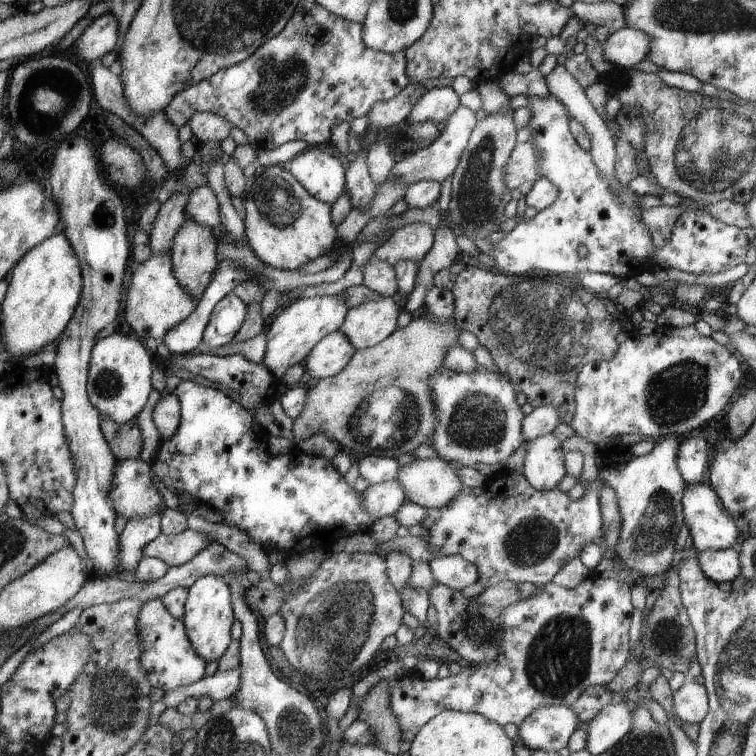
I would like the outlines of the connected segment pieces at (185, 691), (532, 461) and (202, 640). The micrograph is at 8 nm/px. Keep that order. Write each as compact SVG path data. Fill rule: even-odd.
M240 666L231 670L218 670L212 676L206 676L195 684L180 686L166 692L161 701L169 708L176 708L180 702L190 697L200 699L201 696L208 696L214 703L231 699L242 688L240 672L242 672Z
M550 432L526 443L522 468L526 481L537 490L557 489L566 475L565 453L561 448L561 441L554 432Z
M214 574L198 578L188 589L185 614L182 618L190 644L208 663L220 660L232 642L230 626L232 626L236 614L232 614L233 600L230 600L230 588L222 582L224 579L222 576L214 576Z

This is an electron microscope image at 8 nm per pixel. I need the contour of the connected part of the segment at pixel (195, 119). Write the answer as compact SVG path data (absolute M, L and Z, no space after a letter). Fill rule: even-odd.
M196 112L194 116L190 116L190 120L186 124L193 136L198 139L199 144L214 140L222 142L230 136L230 130L234 128L232 122L210 112Z

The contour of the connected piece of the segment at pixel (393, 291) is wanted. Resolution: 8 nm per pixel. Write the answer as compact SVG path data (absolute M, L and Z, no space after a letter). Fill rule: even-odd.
M370 256L368 264L364 266L362 272L363 282L361 285L366 286L366 288L380 294L382 297L397 297L398 280L394 265Z

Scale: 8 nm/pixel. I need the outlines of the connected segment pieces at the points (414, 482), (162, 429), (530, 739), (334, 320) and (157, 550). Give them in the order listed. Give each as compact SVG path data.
M439 457L425 460L415 459L411 464L402 466L398 470L397 480L403 484L409 502L426 509L446 508L454 500L458 500L458 496L462 494L463 486L456 474L454 464Z
M175 394L161 396L152 410L152 422L156 425L162 440L176 436L181 422L181 404Z
M544 707L518 725L518 734L520 741L532 752L559 752L569 744L579 722L578 714L571 707Z
M344 292L334 296L291 300L283 306L282 312L272 320L272 324L266 330L267 348L261 364L264 364L275 378L282 378L288 368L303 363L326 336L339 331L346 322L349 312L350 308L346 306Z
M187 529L181 534L161 534L153 543L146 544L144 558L164 560L170 567L181 566L194 559L198 552L207 548L208 538L200 532Z

